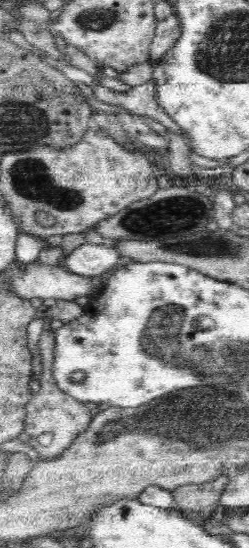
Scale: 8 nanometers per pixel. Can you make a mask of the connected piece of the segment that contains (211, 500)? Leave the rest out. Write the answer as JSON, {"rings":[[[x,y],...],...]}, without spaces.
{"rings":[[[224,474],[216,476],[216,479],[208,480],[208,483],[188,483],[180,485],[172,492],[177,502],[177,510],[202,511],[210,505],[219,505],[220,493],[226,489],[230,478]]]}

